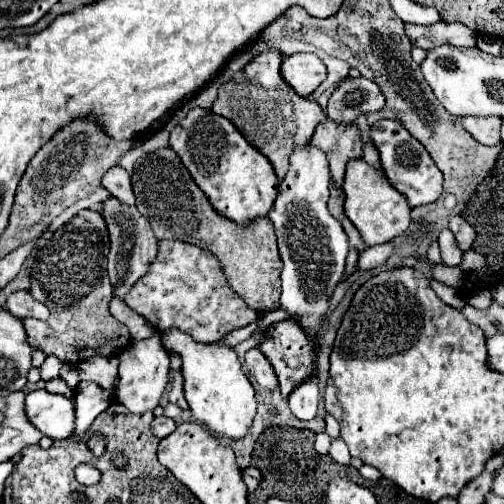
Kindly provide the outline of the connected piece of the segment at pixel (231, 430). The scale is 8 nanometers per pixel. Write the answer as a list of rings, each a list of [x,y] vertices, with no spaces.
[[[165,332],[161,336],[167,350],[177,350],[183,358],[181,370],[185,378],[185,398],[197,424],[211,434],[229,440],[241,440],[247,436],[255,416],[255,390],[249,378],[243,374],[241,362],[233,348],[223,344],[199,344],[183,332]]]

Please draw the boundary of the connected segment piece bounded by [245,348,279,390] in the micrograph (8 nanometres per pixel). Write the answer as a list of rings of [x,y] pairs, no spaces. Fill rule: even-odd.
[[[259,348],[247,350],[247,354],[245,354],[245,364],[247,364],[249,372],[255,376],[257,384],[259,384],[261,388],[267,388],[267,390],[279,388],[275,370],[273,370],[273,366],[269,364],[269,360],[261,354]]]

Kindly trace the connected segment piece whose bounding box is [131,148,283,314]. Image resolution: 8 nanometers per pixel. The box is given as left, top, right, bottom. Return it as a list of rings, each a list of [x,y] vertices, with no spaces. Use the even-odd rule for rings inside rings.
[[[171,148],[147,154],[135,168],[131,180],[137,208],[141,214],[145,214],[159,240],[195,240],[193,244],[213,252],[219,258],[229,284],[237,294],[241,294],[249,308],[257,310],[259,314],[277,310],[277,300],[281,296],[283,262],[277,248],[275,228],[269,218],[257,218],[249,226],[237,226],[219,216],[205,200],[205,194],[197,188],[197,184],[193,184],[187,168],[181,166],[181,160]]]

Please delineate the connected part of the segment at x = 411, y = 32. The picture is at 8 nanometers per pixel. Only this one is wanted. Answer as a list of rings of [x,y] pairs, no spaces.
[[[443,20],[437,24],[431,24],[431,26],[405,24],[405,34],[413,46],[423,48],[423,50],[433,50],[443,44],[475,46],[475,40],[477,40],[477,36],[463,24],[457,24],[457,22],[447,24]]]

